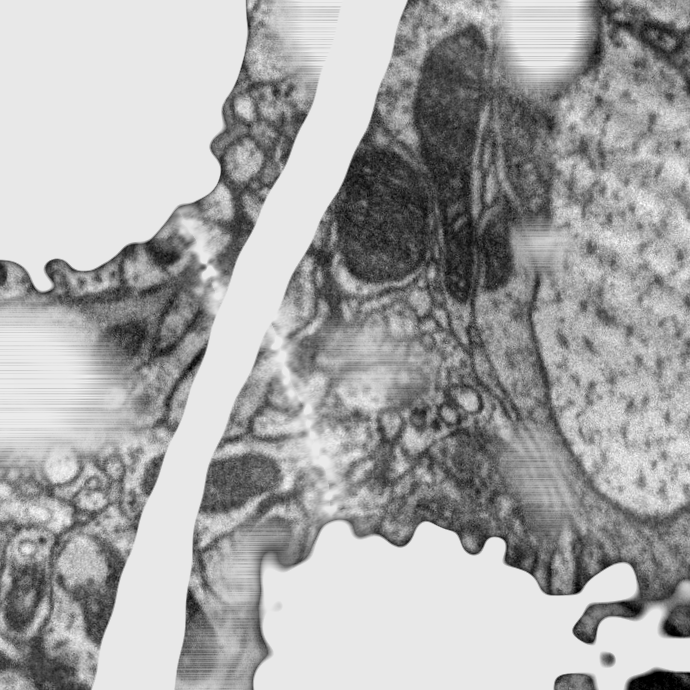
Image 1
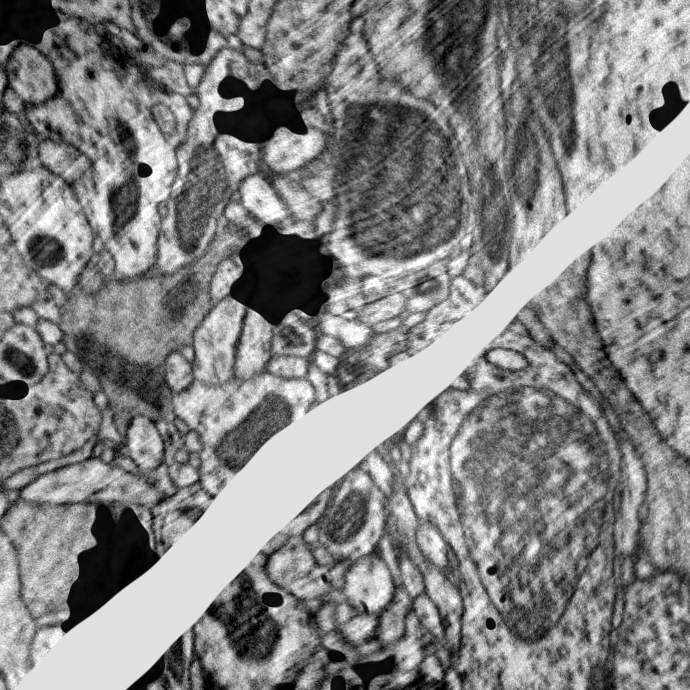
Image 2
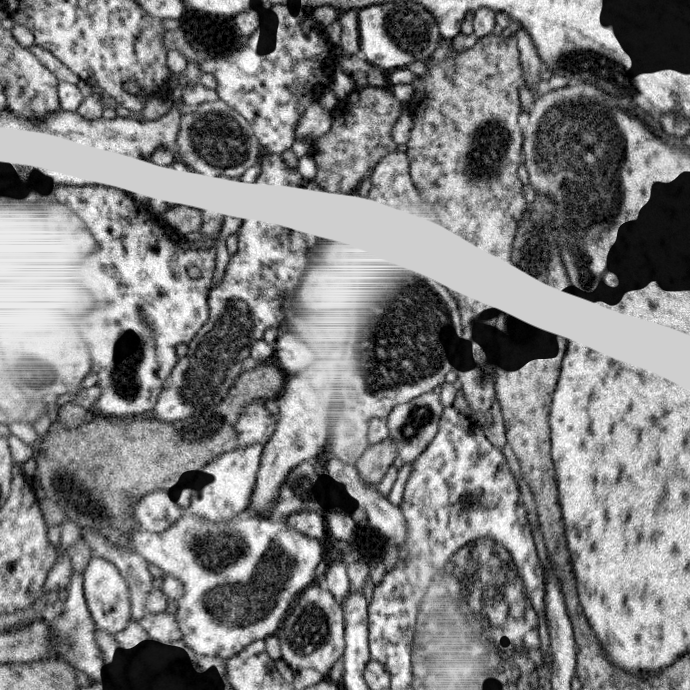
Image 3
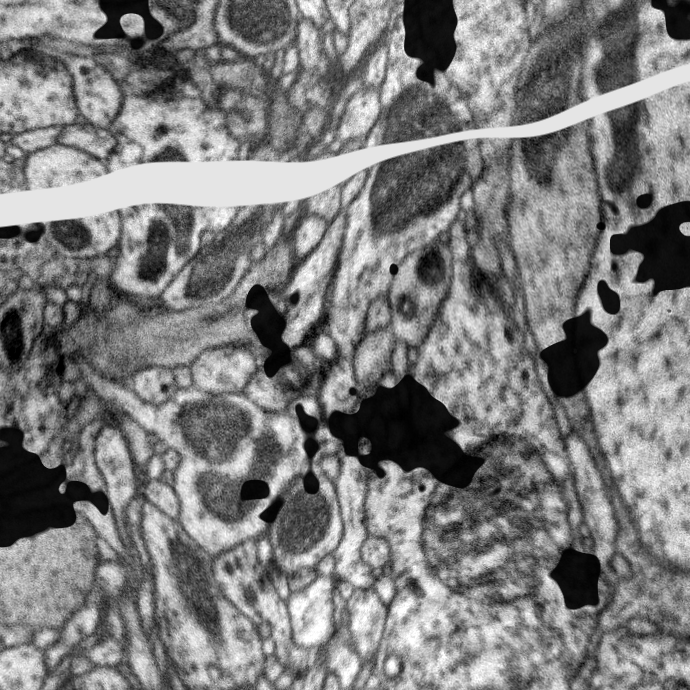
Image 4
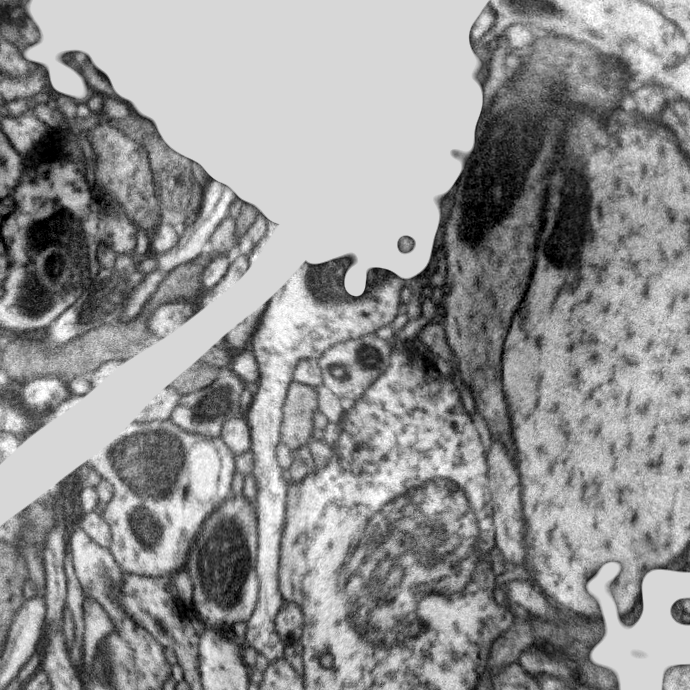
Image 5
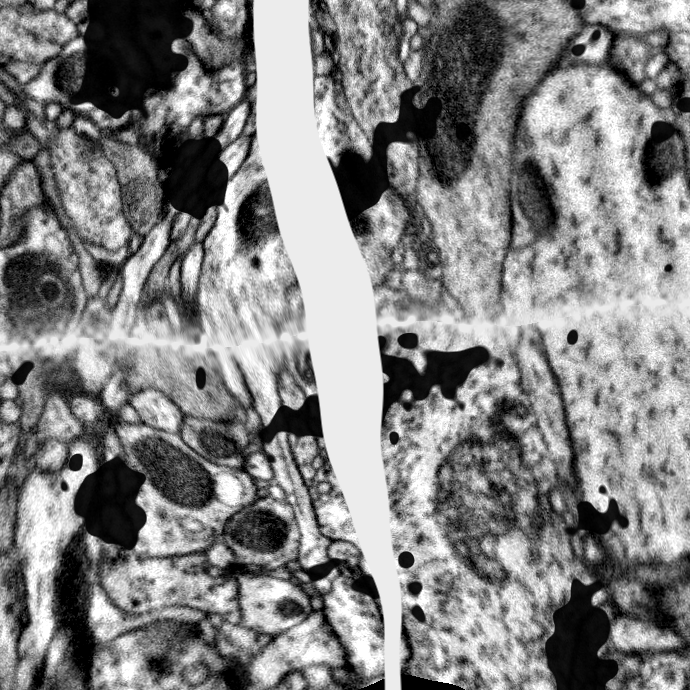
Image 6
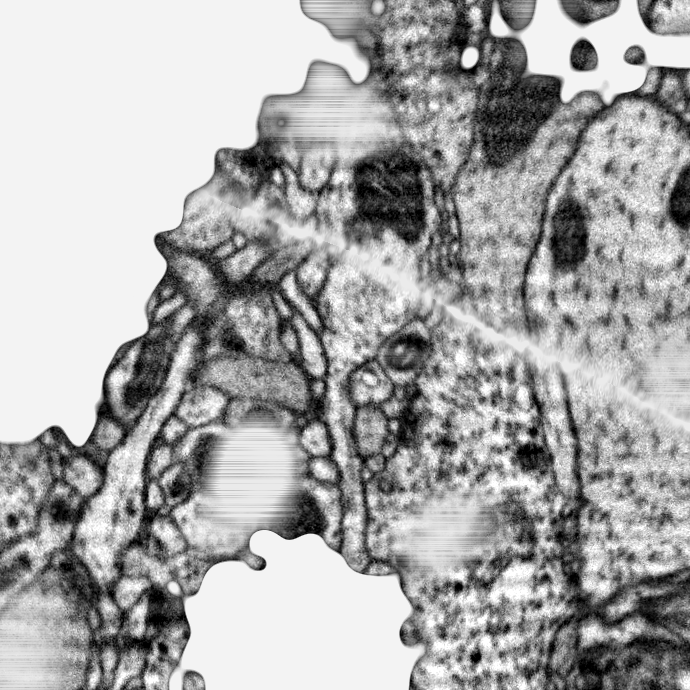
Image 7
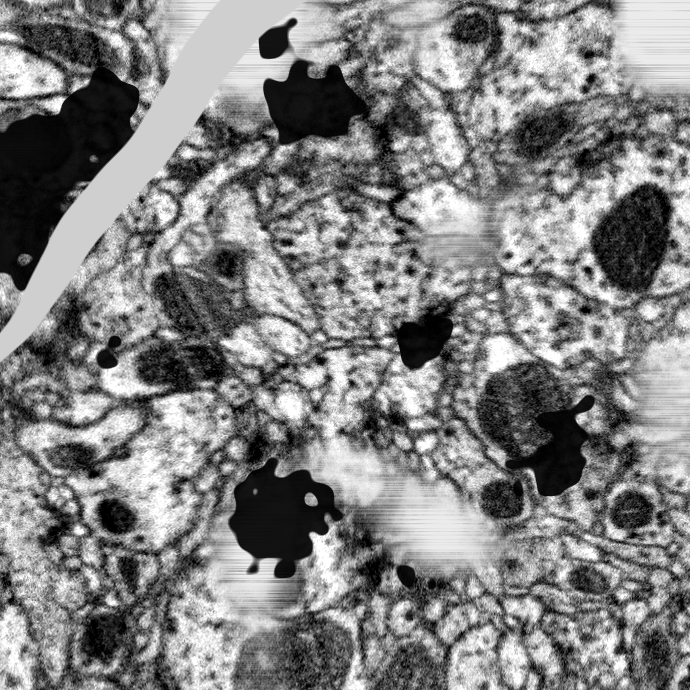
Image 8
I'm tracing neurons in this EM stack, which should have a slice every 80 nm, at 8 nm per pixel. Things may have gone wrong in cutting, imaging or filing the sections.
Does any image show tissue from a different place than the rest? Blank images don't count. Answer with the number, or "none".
8

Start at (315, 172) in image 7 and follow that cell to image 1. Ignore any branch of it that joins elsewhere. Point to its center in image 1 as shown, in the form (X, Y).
(246, 159)

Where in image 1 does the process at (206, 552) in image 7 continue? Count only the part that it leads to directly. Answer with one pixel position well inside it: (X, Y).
(213, 490)

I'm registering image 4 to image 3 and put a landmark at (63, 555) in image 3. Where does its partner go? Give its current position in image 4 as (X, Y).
(81, 421)

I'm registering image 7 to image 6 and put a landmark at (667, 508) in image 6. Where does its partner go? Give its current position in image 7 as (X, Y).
(663, 539)

